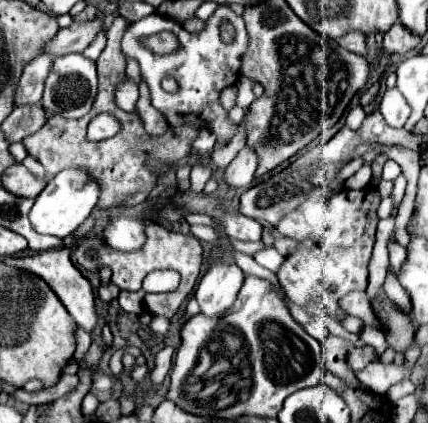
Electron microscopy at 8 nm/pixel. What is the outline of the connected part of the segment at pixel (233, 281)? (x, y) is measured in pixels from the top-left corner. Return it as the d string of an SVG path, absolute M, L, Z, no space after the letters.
M221 261L211 265L211 269L203 275L195 291L195 299L199 303L201 313L205 313L205 317L225 313L237 299L243 279L245 275L235 263Z

